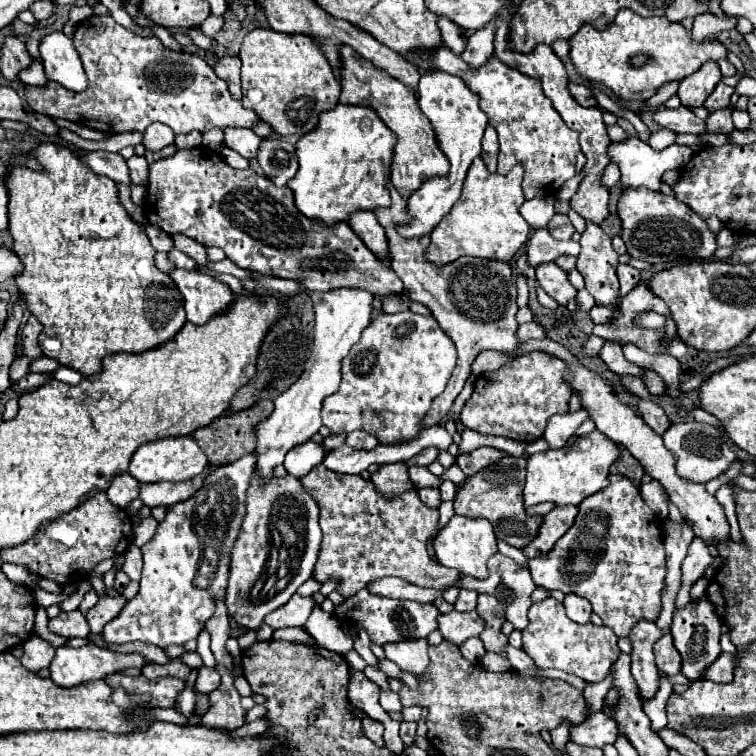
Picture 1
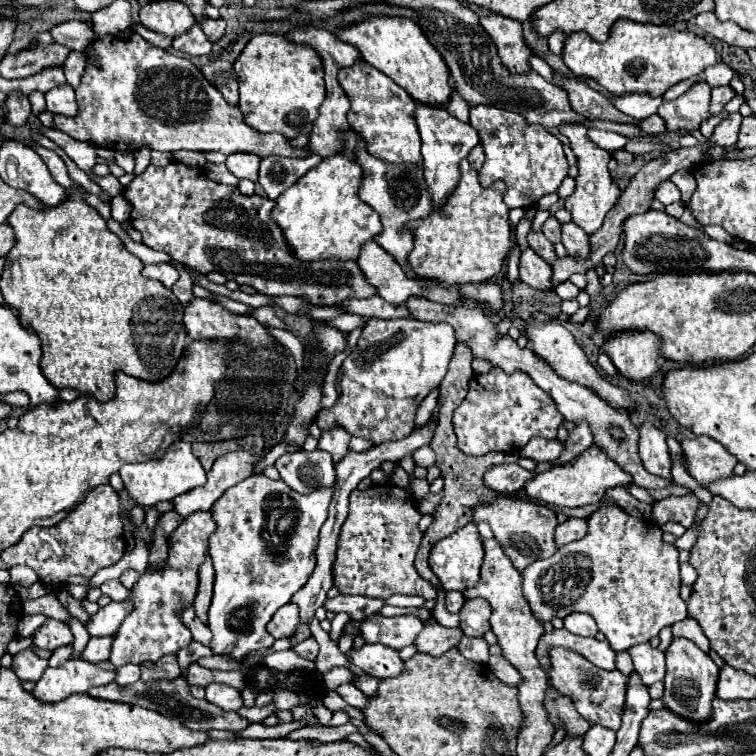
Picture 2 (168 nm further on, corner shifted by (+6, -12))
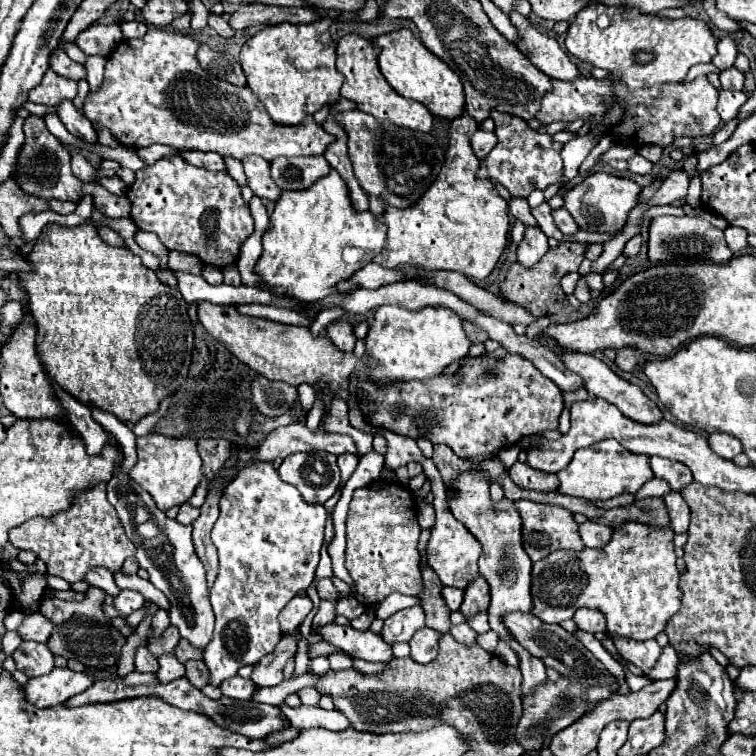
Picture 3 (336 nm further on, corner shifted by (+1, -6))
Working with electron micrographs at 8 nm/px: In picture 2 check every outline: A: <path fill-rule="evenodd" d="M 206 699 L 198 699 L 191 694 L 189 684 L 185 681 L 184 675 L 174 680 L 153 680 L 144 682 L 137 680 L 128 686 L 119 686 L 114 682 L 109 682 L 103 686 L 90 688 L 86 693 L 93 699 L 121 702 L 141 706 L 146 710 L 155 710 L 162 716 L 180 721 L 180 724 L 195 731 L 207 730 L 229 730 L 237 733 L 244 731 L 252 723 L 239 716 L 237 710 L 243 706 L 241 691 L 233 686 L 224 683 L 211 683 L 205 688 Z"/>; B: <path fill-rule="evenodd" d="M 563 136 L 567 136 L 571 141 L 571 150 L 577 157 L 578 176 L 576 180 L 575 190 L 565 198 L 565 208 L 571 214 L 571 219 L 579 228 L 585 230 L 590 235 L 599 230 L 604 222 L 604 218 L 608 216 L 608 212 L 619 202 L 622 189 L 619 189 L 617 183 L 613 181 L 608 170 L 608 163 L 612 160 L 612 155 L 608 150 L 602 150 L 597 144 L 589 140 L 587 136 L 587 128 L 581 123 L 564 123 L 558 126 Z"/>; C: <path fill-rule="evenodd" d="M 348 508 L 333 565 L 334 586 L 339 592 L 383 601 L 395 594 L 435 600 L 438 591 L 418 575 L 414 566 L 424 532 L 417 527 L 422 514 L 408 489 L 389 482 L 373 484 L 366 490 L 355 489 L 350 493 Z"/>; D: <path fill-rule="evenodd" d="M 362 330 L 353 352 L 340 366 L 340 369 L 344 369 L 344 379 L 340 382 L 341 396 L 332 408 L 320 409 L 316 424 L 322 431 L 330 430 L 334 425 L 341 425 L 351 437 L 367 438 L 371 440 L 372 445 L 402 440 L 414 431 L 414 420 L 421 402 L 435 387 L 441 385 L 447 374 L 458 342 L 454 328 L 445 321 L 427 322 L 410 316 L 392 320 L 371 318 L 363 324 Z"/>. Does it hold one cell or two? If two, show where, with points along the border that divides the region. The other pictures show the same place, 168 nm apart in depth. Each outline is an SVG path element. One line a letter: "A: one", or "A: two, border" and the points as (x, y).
A: two, border (206, 700), (219, 707), (235, 711)
B: one
C: one
D: one

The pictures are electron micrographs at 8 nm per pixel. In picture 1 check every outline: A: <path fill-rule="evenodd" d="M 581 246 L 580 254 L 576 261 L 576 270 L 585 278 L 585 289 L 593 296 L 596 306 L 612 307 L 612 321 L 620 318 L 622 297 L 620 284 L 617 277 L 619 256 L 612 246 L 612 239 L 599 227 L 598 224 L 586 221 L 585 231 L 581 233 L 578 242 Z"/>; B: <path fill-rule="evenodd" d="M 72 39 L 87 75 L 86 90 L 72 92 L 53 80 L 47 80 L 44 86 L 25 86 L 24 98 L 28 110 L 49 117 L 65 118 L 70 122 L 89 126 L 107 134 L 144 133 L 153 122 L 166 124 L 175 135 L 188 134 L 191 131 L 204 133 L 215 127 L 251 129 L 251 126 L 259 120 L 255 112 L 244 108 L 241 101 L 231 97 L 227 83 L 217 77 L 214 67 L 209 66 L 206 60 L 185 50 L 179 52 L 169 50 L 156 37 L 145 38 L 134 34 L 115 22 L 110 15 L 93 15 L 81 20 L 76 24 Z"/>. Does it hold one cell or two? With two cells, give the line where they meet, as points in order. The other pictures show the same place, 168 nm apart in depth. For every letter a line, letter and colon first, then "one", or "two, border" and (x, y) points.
A: one
B: one

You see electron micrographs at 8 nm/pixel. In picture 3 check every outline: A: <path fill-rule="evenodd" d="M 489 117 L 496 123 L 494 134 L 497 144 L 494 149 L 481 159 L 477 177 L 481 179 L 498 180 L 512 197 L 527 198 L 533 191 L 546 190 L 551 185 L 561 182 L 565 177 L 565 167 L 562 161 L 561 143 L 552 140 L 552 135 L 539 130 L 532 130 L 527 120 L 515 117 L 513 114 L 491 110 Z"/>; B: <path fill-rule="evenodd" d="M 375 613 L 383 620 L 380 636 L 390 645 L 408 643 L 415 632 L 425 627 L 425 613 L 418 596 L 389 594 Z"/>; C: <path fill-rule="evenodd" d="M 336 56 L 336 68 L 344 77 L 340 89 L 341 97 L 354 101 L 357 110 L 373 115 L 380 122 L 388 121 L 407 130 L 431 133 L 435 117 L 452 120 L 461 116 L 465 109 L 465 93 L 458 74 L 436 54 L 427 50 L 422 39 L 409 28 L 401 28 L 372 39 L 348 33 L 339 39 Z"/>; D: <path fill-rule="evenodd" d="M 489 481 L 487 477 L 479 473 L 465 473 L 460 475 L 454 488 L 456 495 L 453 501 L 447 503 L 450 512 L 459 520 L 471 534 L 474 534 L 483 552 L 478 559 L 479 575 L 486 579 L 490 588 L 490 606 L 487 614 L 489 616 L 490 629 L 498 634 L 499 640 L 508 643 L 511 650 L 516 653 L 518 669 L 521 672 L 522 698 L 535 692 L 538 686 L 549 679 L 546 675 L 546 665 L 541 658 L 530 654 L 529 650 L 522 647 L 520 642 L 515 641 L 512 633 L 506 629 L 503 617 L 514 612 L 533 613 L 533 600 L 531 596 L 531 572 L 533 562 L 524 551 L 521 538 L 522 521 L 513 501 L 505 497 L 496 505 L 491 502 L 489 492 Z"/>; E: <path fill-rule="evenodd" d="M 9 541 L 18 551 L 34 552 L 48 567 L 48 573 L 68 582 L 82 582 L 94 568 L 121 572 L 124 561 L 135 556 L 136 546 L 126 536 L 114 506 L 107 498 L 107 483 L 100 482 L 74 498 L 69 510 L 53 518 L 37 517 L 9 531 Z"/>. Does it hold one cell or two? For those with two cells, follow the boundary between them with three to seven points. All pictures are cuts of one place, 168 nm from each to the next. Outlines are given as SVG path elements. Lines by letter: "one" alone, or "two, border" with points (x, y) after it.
A: one
B: two, border (420, 605), (412, 605), (395, 611), (383, 620)
C: two, border (371, 39), (378, 49), (377, 66), (387, 83), (405, 97), (419, 101), (434, 117)
D: one
E: one

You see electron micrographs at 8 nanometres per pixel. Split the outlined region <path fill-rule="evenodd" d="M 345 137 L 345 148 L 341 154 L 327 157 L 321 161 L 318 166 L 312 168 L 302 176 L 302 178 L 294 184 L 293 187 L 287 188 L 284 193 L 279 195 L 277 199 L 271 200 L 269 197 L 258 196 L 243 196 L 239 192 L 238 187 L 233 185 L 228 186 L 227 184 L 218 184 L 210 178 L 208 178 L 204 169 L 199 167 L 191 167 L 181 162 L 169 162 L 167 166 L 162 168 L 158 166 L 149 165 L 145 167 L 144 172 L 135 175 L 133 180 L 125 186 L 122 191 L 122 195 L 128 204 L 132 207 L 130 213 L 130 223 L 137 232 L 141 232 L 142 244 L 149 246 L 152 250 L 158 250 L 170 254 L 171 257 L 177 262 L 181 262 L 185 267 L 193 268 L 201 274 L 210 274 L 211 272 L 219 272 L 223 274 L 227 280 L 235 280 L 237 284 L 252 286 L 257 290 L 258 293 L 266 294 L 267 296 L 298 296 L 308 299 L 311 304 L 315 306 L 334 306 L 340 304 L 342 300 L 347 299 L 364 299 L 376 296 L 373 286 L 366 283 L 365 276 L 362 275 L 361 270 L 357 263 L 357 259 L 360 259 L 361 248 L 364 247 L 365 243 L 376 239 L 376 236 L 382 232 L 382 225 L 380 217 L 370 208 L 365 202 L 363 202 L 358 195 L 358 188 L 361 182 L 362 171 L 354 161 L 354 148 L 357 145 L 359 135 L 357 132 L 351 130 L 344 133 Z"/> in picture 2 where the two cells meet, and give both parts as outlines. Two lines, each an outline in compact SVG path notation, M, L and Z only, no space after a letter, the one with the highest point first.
M351 130L344 133L345 148L341 154L327 157L318 166L312 168L294 184L287 188L284 193L275 199L271 214L274 224L280 228L286 247L290 249L293 256L296 256L300 263L312 263L314 261L338 261L354 262L360 259L361 248L365 243L376 239L382 232L380 217L363 202L358 195L358 188L361 182L362 171L354 161L354 148L357 145L359 135Z
M174 161L162 168L149 165L125 186L122 195L132 207L130 223L141 232L142 244L170 254L198 273L219 272L227 280L252 286L258 293L304 297L315 306L330 307L342 300L376 296L354 262L300 263L273 223L274 200L265 195L243 196L238 187L214 182L199 167Z

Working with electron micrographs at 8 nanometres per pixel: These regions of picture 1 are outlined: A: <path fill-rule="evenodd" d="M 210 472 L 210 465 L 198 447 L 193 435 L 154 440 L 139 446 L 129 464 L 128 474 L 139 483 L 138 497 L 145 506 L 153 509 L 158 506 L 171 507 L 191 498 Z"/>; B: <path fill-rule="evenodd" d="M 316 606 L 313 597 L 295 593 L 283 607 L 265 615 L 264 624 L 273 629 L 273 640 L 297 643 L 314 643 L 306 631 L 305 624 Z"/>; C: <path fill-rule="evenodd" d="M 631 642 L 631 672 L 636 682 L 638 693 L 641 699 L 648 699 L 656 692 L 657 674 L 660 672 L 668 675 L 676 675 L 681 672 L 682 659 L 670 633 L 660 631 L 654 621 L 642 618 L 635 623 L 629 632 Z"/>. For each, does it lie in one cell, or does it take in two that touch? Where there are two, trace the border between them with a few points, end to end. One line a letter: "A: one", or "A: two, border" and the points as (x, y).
A: two, border (209, 468), (185, 482), (141, 482), (139, 484)
B: two, border (303, 627), (283, 627), (273, 631)
C: two, border (664, 633), (652, 646), (654, 664), (660, 671)

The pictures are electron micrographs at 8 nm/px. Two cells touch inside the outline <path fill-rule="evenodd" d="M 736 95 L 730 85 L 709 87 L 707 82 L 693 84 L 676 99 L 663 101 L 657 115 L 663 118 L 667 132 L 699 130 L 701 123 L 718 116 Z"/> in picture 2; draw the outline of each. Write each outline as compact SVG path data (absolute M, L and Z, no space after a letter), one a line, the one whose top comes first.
M707 82L696 83L676 99L663 101L656 113L663 118L667 132L699 130L701 123L712 117L711 96L712 87Z
M730 85L712 87L712 96L710 100L710 111L712 116L718 116L727 103L736 95L735 90Z

